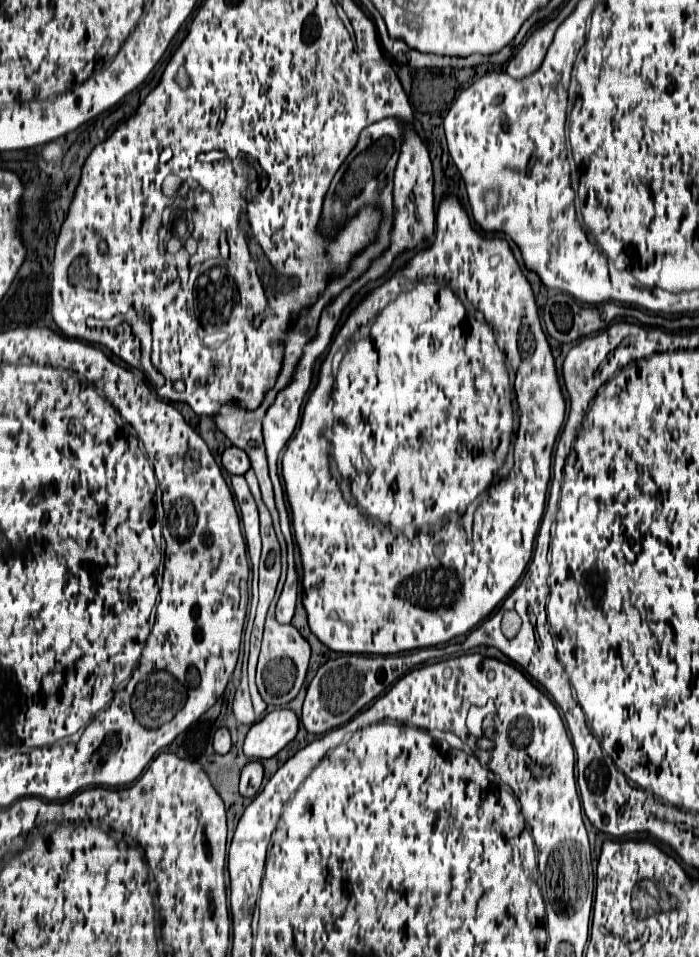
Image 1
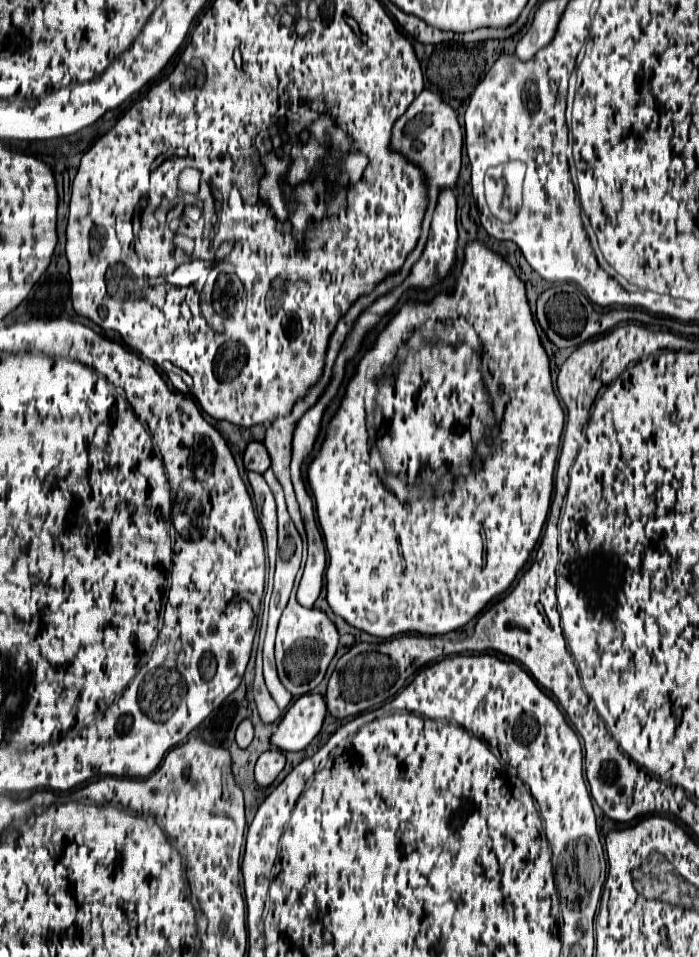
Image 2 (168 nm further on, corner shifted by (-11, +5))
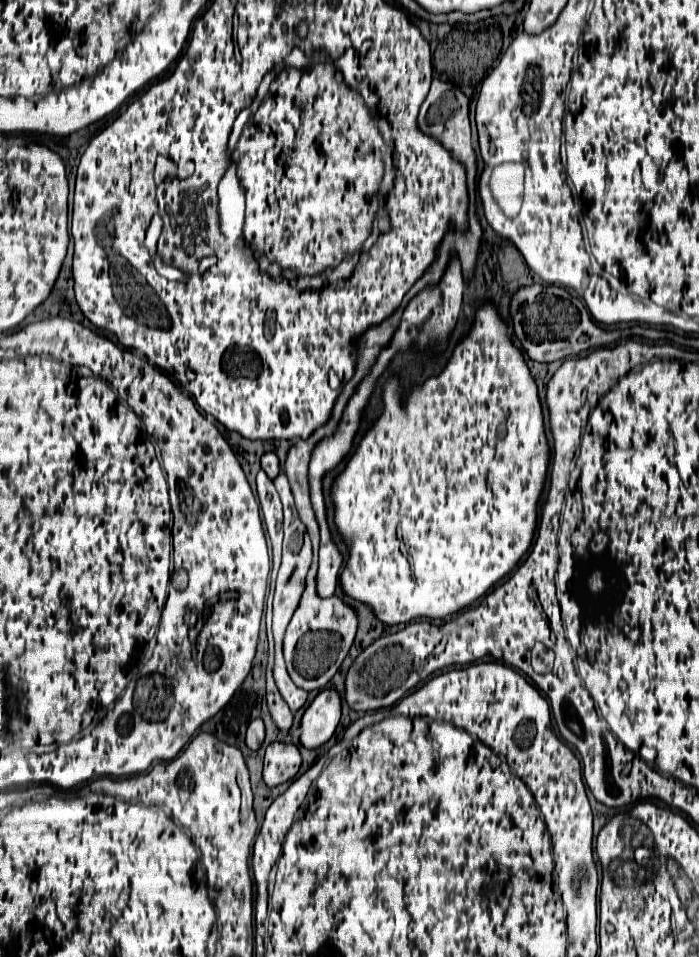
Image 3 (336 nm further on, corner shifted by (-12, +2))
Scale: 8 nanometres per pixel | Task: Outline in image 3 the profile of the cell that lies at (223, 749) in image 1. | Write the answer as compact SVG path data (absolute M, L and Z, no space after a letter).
M255 718L249 728L247 728L247 736L245 736L245 744L249 750L257 750L261 744L263 744L263 738L265 738L265 726L263 726L263 720L261 718Z

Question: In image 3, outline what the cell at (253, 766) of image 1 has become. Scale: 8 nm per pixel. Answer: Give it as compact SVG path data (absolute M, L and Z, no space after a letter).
M271 742L265 750L263 782L269 788L287 782L299 772L299 766L301 766L301 754L293 744Z

